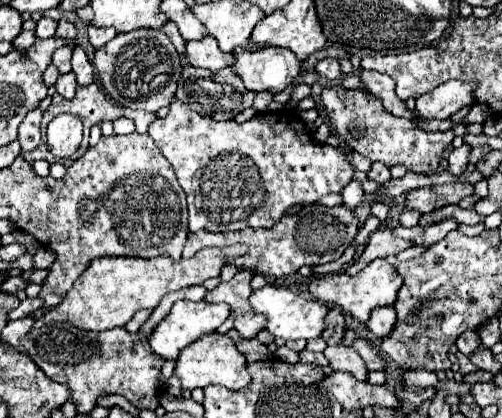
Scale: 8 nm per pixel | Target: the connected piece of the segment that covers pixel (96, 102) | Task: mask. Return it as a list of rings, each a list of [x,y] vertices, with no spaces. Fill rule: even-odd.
[[[93,83],[93,85],[89,85],[89,87],[79,87],[79,91],[77,91],[77,97],[75,99],[63,99],[61,95],[55,95],[53,97],[53,101],[51,101],[51,105],[49,105],[49,109],[43,113],[43,118],[41,121],[41,137],[42,142],[37,149],[33,149],[33,151],[29,151],[27,153],[27,163],[33,163],[33,161],[37,161],[37,159],[45,159],[45,161],[49,161],[49,163],[63,163],[65,167],[69,167],[75,159],[79,159],[87,151],[89,148],[89,129],[93,127],[93,125],[99,125],[99,123],[103,123],[103,121],[115,121],[115,119],[119,119],[119,117],[129,117],[129,119],[133,119],[135,121],[135,125],[137,125],[137,131],[139,133],[147,133],[147,127],[149,127],[149,123],[155,119],[155,115],[153,113],[145,113],[145,111],[131,111],[131,109],[125,109],[125,107],[121,107],[121,105],[117,105],[117,103],[113,103],[113,101],[109,101],[105,95],[103,95],[103,91]],[[61,113],[75,113],[81,121],[83,121],[83,140],[79,149],[71,155],[71,157],[67,157],[67,159],[59,159],[59,157],[53,157],[49,151],[47,151],[46,145],[46,132],[49,121],[53,119],[53,117],[57,117],[57,115],[61,115]]]

